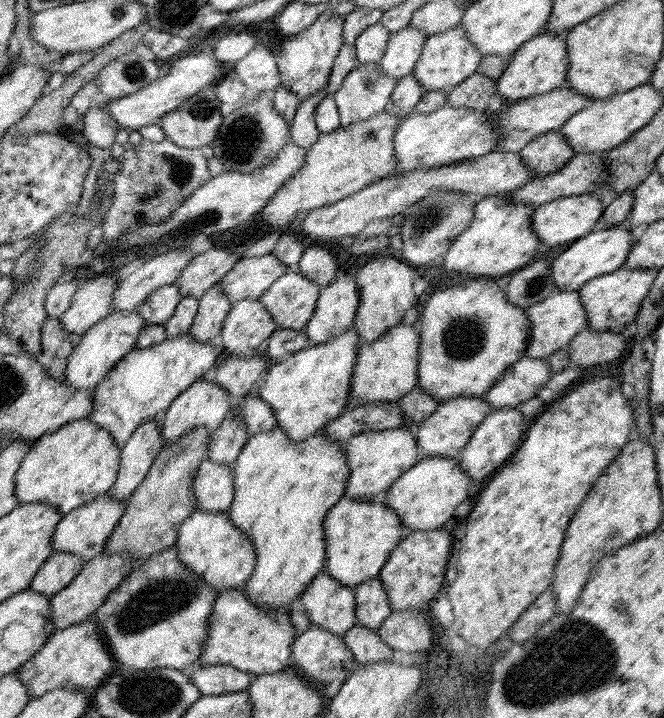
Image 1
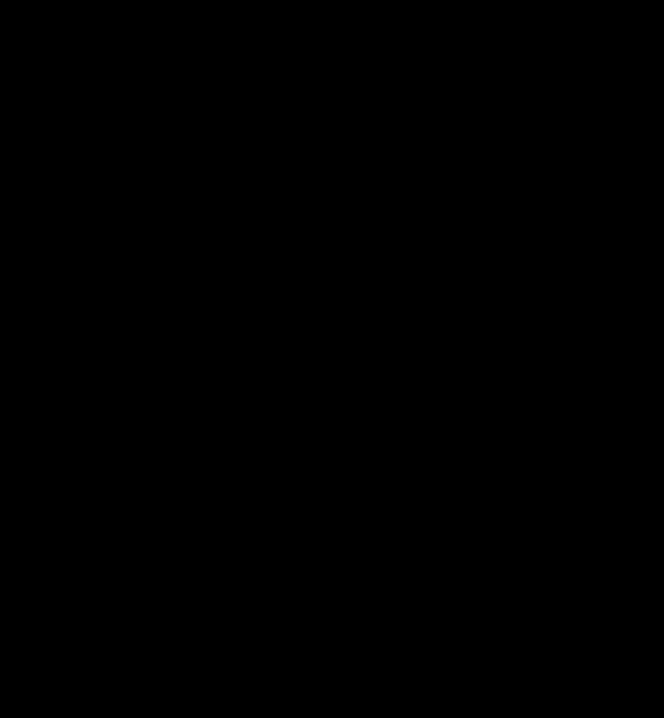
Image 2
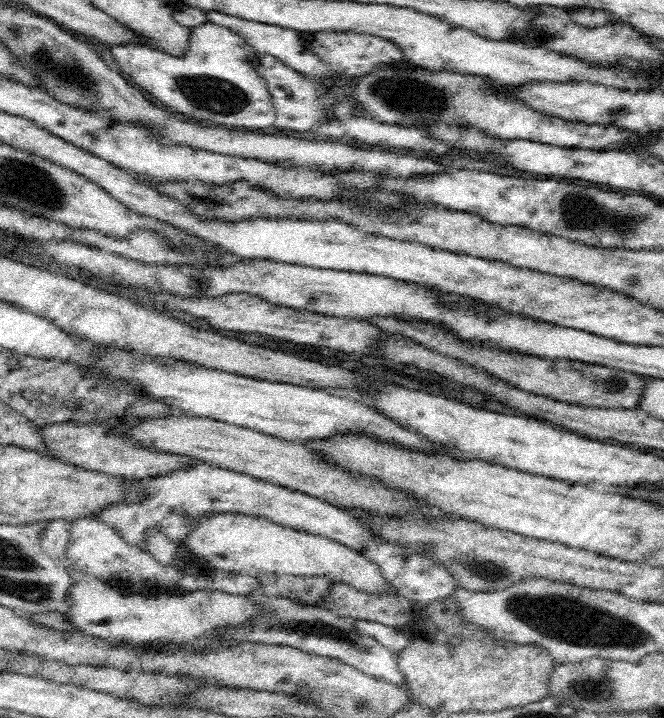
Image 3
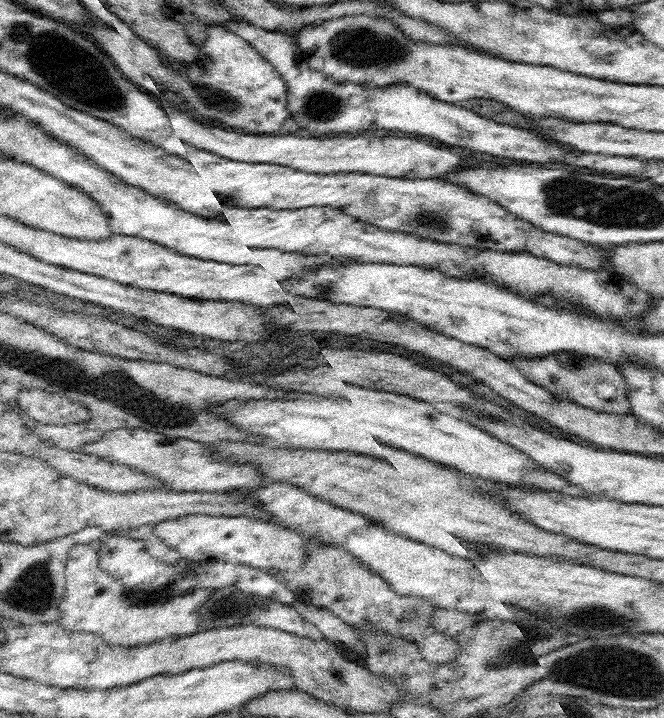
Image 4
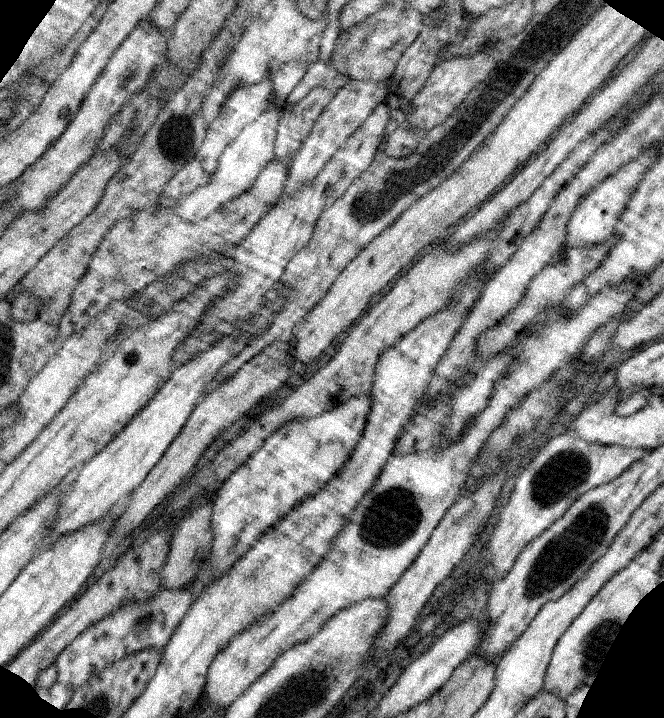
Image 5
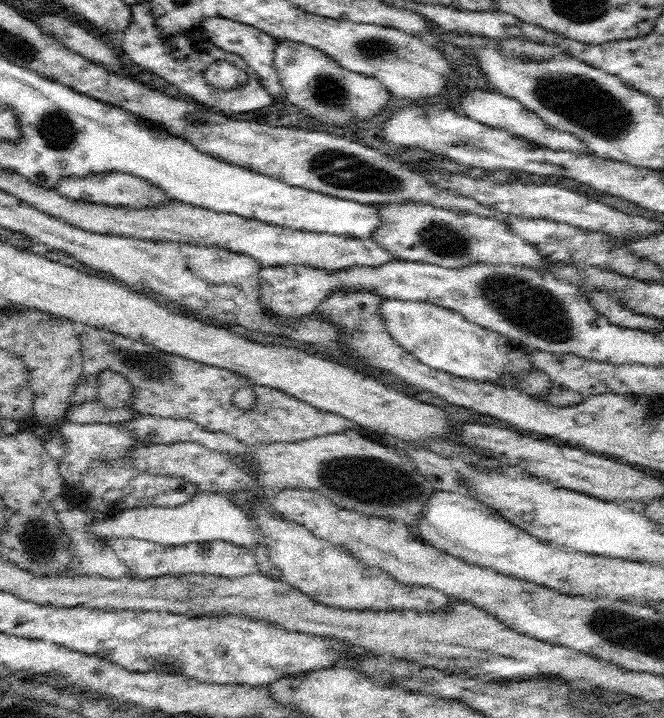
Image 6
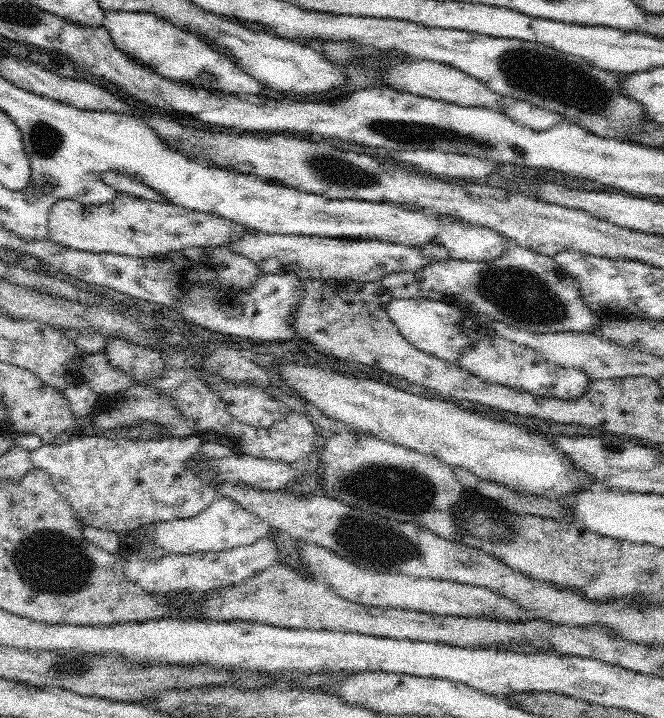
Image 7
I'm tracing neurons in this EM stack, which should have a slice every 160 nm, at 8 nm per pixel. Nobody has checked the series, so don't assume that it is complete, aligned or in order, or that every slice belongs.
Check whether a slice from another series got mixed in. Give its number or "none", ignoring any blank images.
1

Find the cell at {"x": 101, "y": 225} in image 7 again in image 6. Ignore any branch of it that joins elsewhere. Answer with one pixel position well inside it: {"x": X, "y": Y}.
{"x": 113, "y": 189}

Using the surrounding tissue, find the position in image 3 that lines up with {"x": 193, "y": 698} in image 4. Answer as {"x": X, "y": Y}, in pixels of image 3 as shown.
{"x": 186, "y": 696}

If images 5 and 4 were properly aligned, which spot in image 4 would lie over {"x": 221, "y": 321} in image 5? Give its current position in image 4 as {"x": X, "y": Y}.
{"x": 368, "y": 461}

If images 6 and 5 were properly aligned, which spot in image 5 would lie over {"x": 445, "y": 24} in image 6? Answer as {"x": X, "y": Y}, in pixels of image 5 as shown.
{"x": 574, "y": 604}

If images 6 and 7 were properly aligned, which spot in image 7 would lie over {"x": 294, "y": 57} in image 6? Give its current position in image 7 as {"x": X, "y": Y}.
{"x": 275, "y": 60}

